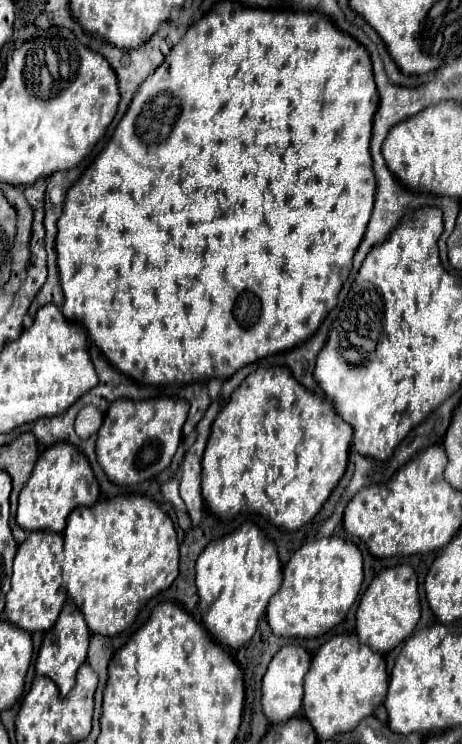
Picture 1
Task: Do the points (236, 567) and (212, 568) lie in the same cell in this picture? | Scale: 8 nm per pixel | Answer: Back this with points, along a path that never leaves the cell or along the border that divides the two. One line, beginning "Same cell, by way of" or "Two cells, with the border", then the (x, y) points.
Same cell, by way of (220, 560)

